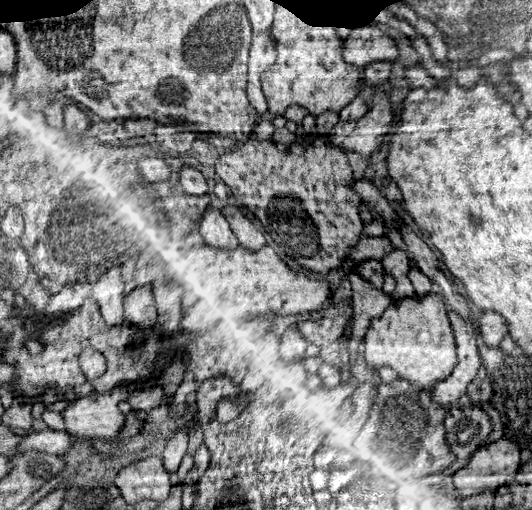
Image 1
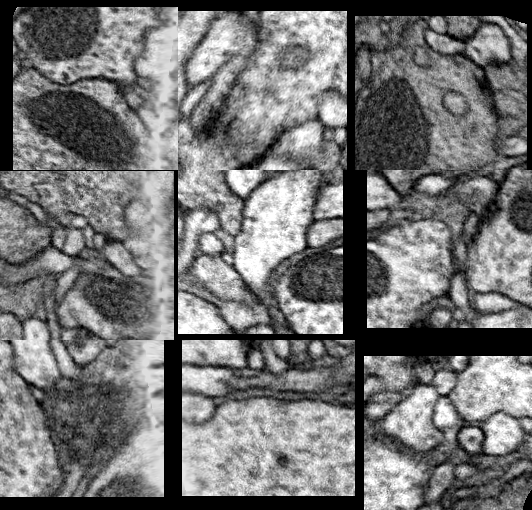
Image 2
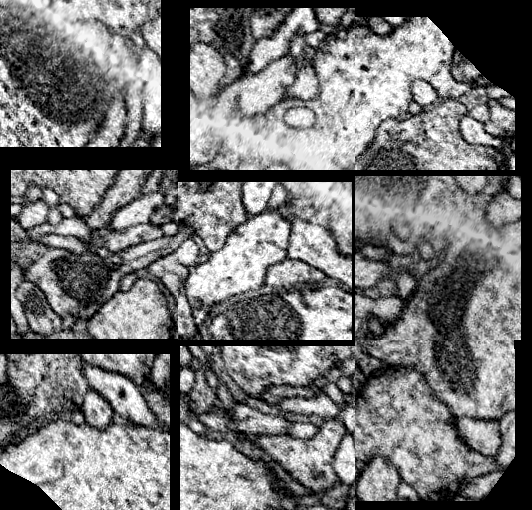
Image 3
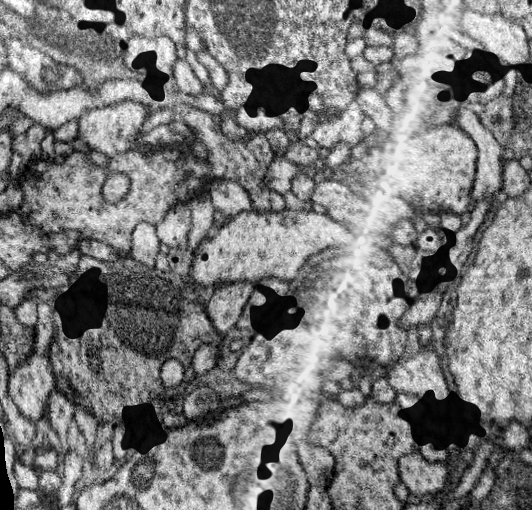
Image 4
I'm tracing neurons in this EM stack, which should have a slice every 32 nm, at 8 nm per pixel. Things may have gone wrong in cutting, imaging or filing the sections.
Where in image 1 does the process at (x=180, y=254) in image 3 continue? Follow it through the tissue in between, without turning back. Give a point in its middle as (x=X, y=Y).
(x=293, y=348)

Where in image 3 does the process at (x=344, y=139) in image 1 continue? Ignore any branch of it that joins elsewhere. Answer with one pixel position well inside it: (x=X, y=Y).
(x=309, y=461)

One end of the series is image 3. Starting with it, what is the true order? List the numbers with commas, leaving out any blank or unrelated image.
3, 2, 4, 1

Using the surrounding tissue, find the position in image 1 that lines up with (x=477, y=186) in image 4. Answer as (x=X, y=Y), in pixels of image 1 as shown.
(x=453, y=322)

